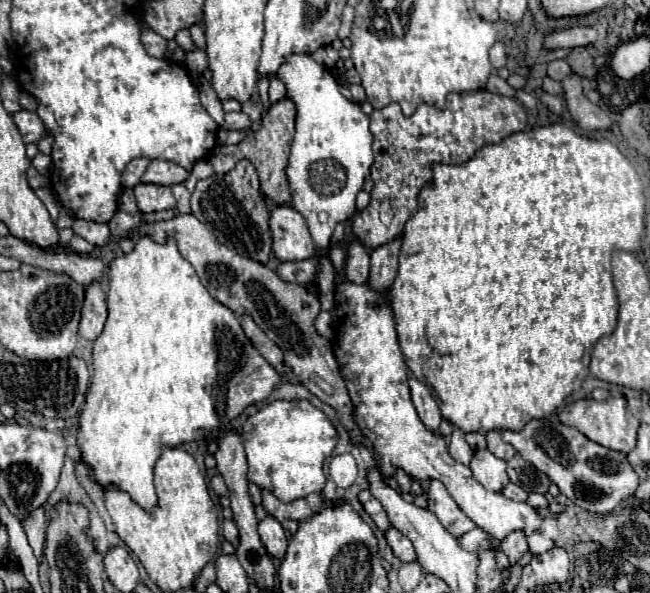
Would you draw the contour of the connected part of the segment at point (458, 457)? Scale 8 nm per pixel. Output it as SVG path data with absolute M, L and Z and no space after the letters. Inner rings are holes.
M453 429L453 435L451 435L451 441L449 441L449 453L451 453L451 457L455 459L455 461L459 461L459 463L469 463L471 461L471 457L473 457L473 451L471 451L471 447L467 445L467 441L465 441L465 437L463 437L465 433L461 431L461 429Z

